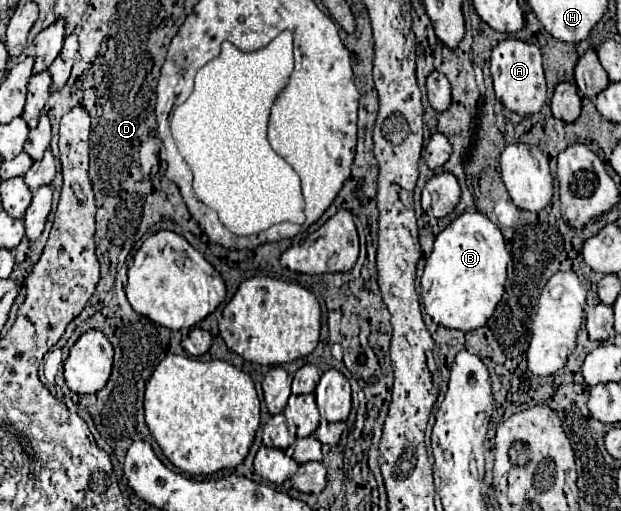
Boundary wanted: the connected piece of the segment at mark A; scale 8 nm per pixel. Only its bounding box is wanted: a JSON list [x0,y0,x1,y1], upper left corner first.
[490,38,546,116]

